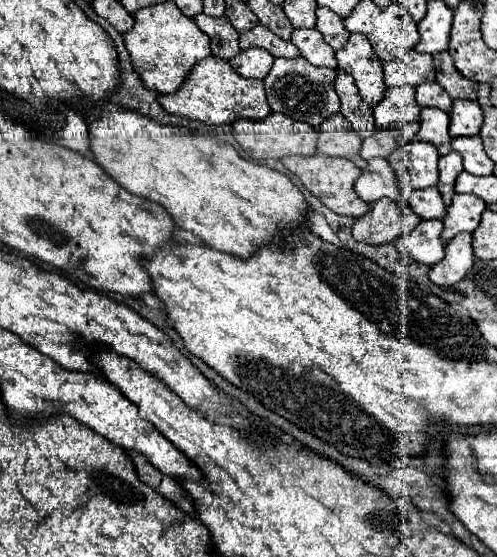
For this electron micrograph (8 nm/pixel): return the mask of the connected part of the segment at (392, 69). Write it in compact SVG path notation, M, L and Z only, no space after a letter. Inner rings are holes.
M407 52L399 60L383 62L383 72L385 72L385 84L387 86L419 86L425 82L435 80L435 66L433 66L433 56L431 54L421 54L421 52Z

